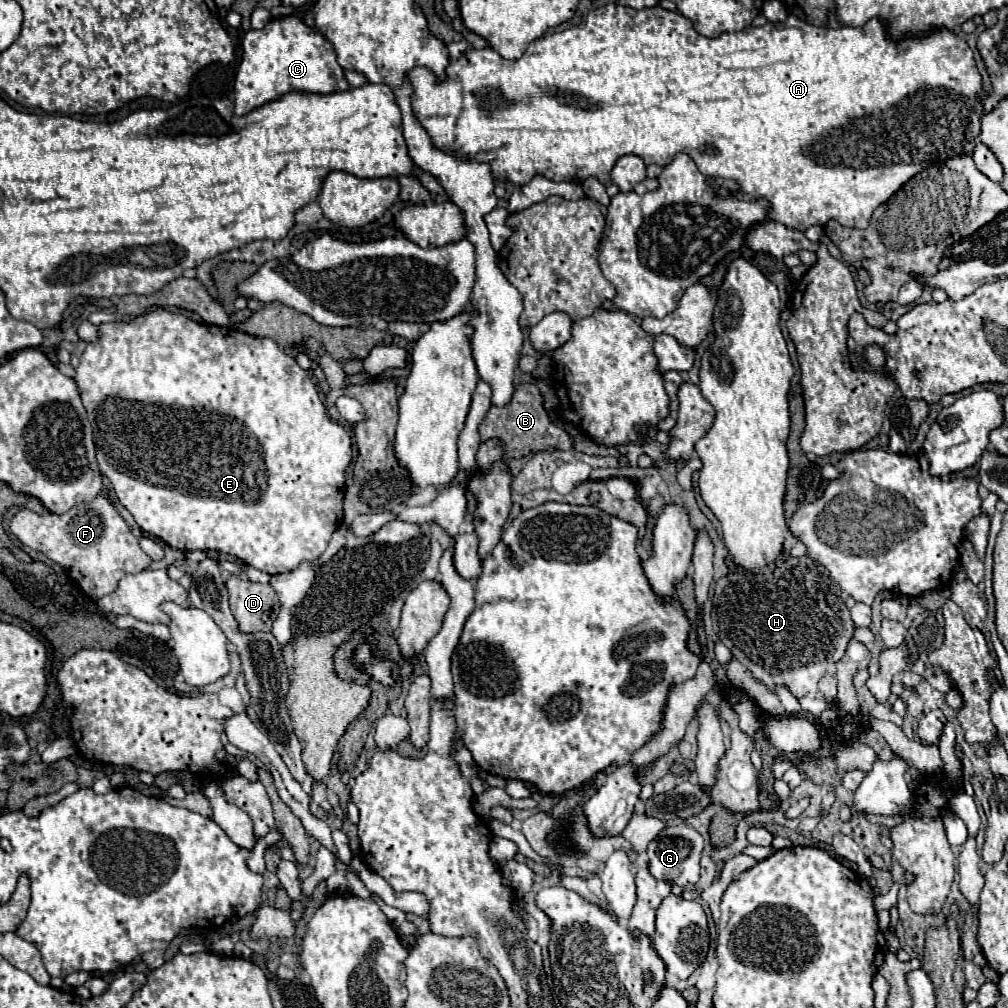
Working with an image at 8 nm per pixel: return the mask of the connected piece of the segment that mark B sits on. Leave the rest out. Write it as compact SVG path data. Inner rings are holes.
M525 383L525 385L517 387L515 395L507 407L501 407L501 409L491 407L479 427L479 433L481 433L481 441L491 439L491 437L503 439L507 457L523 457L527 453L537 453L537 451L545 451L545 449L573 447L573 437L565 429L561 429L549 421L549 415L543 407L543 395L535 383Z

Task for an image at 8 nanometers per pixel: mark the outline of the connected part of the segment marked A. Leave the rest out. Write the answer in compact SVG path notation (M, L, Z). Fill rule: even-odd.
M609 3L605 7L593 9L583 25L575 25L561 33L553 33L547 37L539 37L529 43L527 51L517 61L503 59L491 47L485 49L469 49L459 59L449 61L447 79L439 81L427 67L415 67L407 73L407 81L413 87L411 107L415 119L423 125L429 133L435 149L445 151L461 161L477 161L489 163L493 179L511 181L517 185L529 183L533 177L543 175L555 181L569 181L569 183L583 183L589 177L595 177L603 185L607 185L609 171L613 169L615 161L623 155L637 155L645 161L645 165L659 165L665 167L673 161L677 153L687 153L697 163L699 171L707 175L707 181L713 185L717 195L733 195L737 199L767 199L771 203L767 217L773 221L783 223L789 229L805 231L811 225L825 225L829 219L839 221L845 227L867 229L873 211L885 203L895 191L901 189L911 177L921 173L923 169L943 163L957 155L973 155L975 145L979 143L981 133L981 117L983 117L983 103L981 99L987 95L983 89L981 73L977 71L973 51L969 49L967 41L945 27L937 27L923 37L903 37L893 39L887 33L887 27L881 17L873 17L863 27L815 27L803 23L789 15L783 23L765 23L761 27L745 27L737 33L721 33L715 39L703 37L693 29L693 23L675 11L667 11L659 5L649 9L631 9L627 5ZM713 179L731 179L739 185L739 191L731 193L725 187L719 187Z

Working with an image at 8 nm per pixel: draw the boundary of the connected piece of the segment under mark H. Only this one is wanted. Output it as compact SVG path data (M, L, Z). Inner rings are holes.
M807 555L801 559L785 559L775 567L775 571L747 571L737 569L721 577L715 585L713 613L711 613L719 641L733 653L733 657L743 663L749 673L763 683L769 691L777 685L791 691L795 699L801 699L817 689L819 679L825 675L827 665L845 655L847 643L853 637L853 621L849 609L841 599L839 585L827 575L825 567L819 567Z

